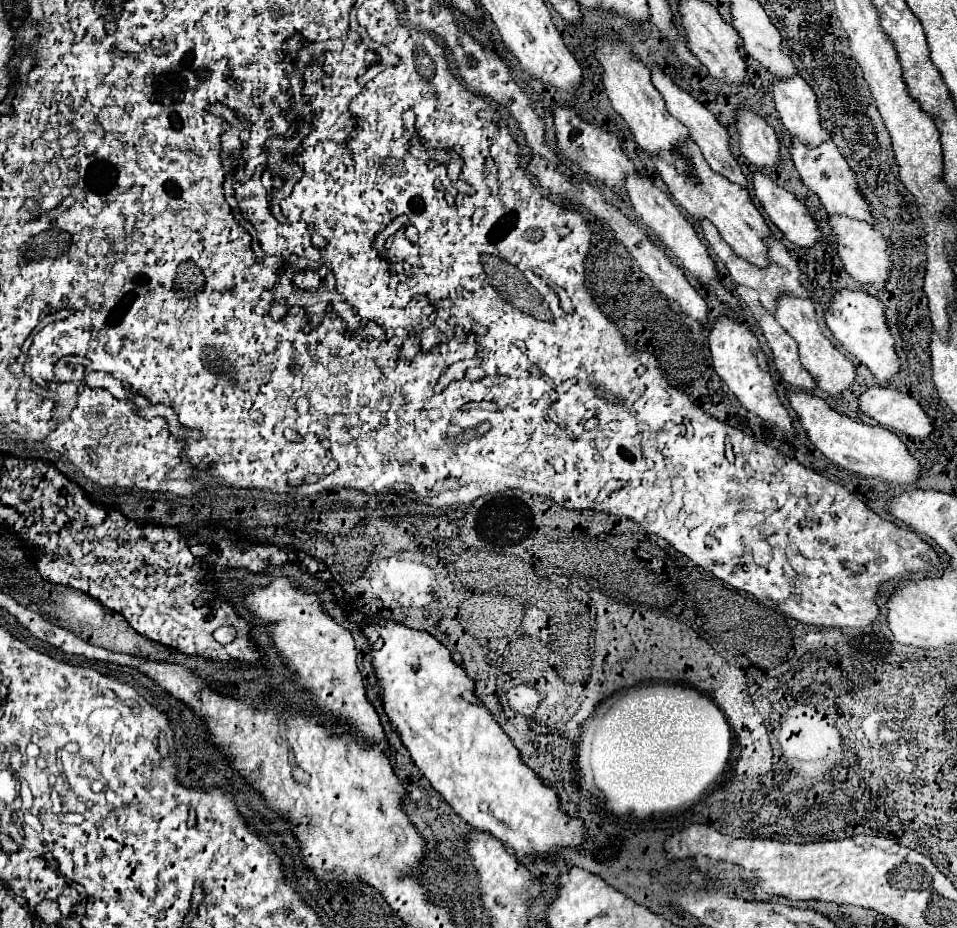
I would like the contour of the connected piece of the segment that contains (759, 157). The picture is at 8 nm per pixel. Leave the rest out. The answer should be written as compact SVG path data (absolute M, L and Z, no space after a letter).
M740 109L736 129L740 133L742 155L752 165L776 171L780 165L780 143L774 129L748 109Z

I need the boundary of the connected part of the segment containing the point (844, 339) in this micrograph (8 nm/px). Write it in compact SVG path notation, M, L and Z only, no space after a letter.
M864 291L836 293L826 313L826 325L834 333L834 337L844 345L844 349L852 353L860 363L864 363L880 383L890 381L900 371L900 359L894 349L896 341L886 321L886 307L878 297L872 297Z

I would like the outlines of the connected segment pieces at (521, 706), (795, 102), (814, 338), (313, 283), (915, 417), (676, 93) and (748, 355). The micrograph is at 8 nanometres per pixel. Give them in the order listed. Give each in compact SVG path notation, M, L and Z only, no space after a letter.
M518 685L518 687L512 687L508 691L508 703L514 711L526 715L526 717L532 717L536 707L538 707L538 701L542 697L538 695L538 691L530 685Z
M802 77L774 79L772 89L780 119L792 137L808 143L808 147L818 147L820 143L832 139L822 127L818 97Z
M782 295L780 301L778 301L778 309L776 309L774 317L798 341L800 361L810 371L810 375L818 381L818 387L822 391L826 391L832 397L840 397L846 389L852 387L852 383L856 379L856 367L852 365L852 361L846 355L842 355L832 345L832 341L818 327L816 309L814 309L814 303L812 301L800 299L800 297L792 297L792 295Z
M304 270L300 271L300 273L296 273L292 281L304 290L315 290L321 287L319 285L321 284L323 277L324 275L322 270L316 272Z
M870 387L860 395L860 409L882 427L906 433L908 437L928 437L934 425L916 399L888 387Z
M652 67L652 83L654 87L660 91L660 95L666 101L666 109L670 115L674 115L680 123L684 123L690 131L692 141L702 149L704 159L708 161L708 165L712 167L712 171L724 175L726 179L730 179L732 183L738 183L740 187L746 187L746 175L742 173L742 167L738 163L738 159L732 155L732 147L730 147L730 133L726 127L722 127L718 123L718 119L702 105L698 103L690 93L682 91L670 77L666 77L658 67Z
M720 317L710 331L710 353L712 353L714 371L728 385L728 389L738 397L742 407L756 413L758 417L762 417L770 425L782 429L790 437L796 437L796 429L792 427L792 419L788 415L788 409L778 399L776 383L772 379L770 365L768 365L768 357L764 355L764 351L758 345L758 339L754 337L754 333L746 325L736 323L728 317Z

